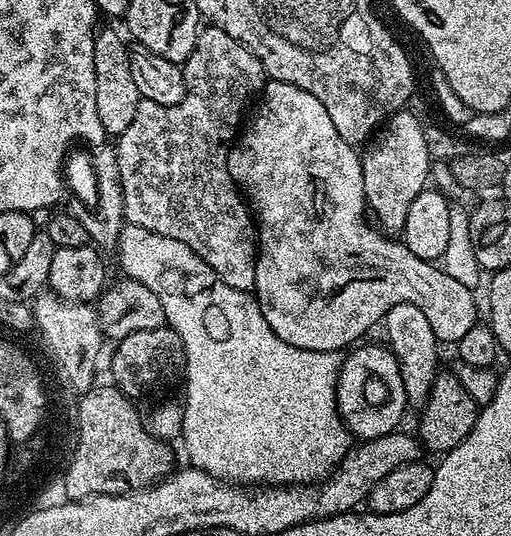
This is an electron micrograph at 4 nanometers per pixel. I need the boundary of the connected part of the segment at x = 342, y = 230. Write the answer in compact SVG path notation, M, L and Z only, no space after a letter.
M267 79L266 83L262 85L260 99L257 104L258 109L254 112L254 121L250 125L247 123L241 129L240 135L235 139L234 143L230 145L228 174L238 185L247 205L249 205L253 215L256 217L258 257L256 258L256 282L254 283L252 295L257 300L268 326L272 326L276 338L284 338L284 342L288 342L292 346L300 346L300 350L342 352L351 346L357 345L365 337L362 335L369 328L376 327L377 329L383 323L392 306L397 306L400 303L411 303L412 306L419 307L432 325L450 324L451 337L457 338L468 334L468 330L472 330L472 326L479 323L480 320L478 308L474 305L475 289L456 282L437 263L424 258L416 258L416 254L412 254L412 250L408 250L408 246L403 244L401 239L391 238L385 231L379 230L371 223L368 219L368 209L366 207L364 174L362 173L362 158L359 149L353 144L344 142L344 138L340 138L340 133L336 130L332 117L328 115L328 110L324 110L324 105L320 102L320 98L315 98L313 94L308 94L308 90L300 90L300 86L292 86L288 82Z

